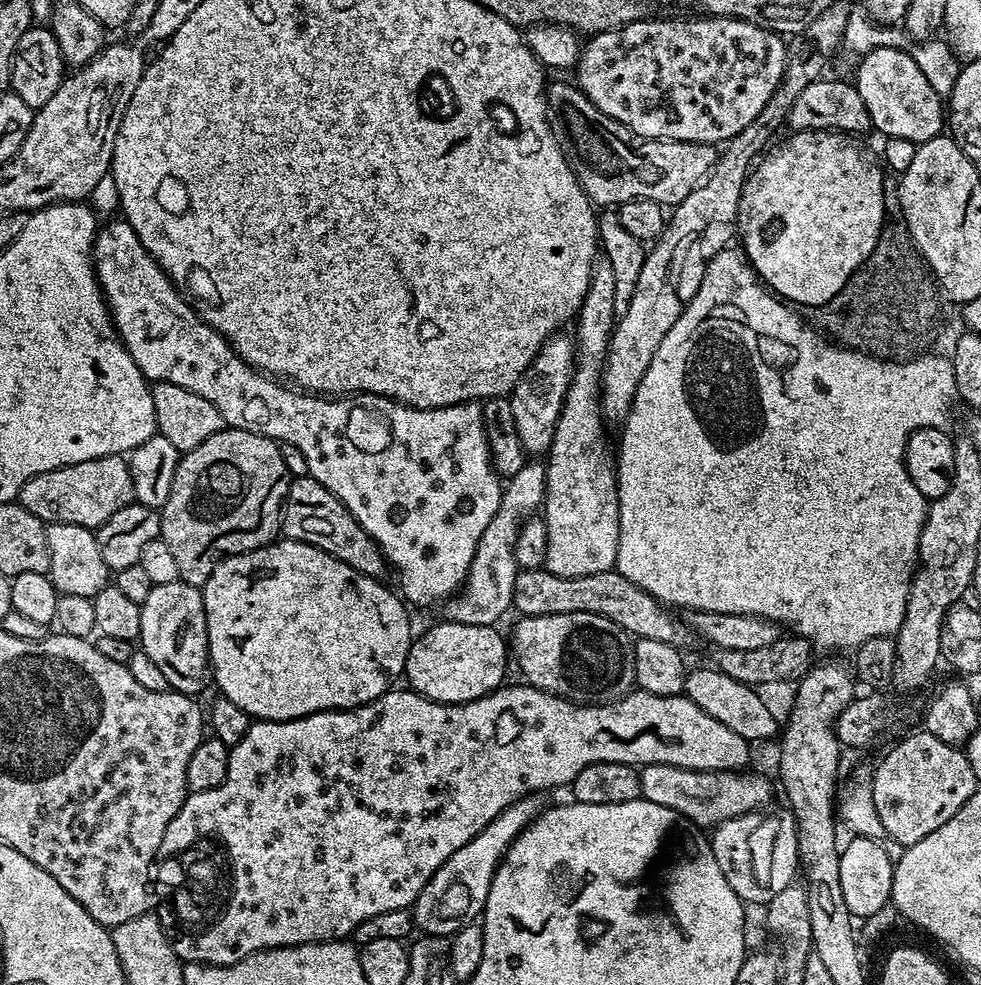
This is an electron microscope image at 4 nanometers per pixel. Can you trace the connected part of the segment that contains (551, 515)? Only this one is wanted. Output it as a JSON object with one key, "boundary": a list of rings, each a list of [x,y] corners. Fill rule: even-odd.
{"boundary":[[[606,262],[593,267],[579,320],[580,329],[574,332],[578,341],[578,367],[554,430],[554,442],[546,453],[548,485],[542,505],[548,539],[544,568],[562,578],[613,571],[618,554],[620,507],[614,452],[608,449],[604,437],[606,421],[600,407],[601,372],[614,327],[614,270]]]}

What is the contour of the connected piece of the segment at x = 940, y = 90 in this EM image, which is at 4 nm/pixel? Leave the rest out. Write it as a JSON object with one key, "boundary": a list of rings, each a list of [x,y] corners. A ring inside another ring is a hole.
{"boundary":[[[854,8],[849,11],[847,26],[840,42],[839,54],[834,56],[832,60],[833,75],[837,79],[849,79],[857,67],[858,59],[878,48],[902,49],[904,52],[909,52],[914,58],[914,62],[921,67],[922,74],[928,79],[934,92],[942,98],[951,97],[962,64],[947,41],[942,38],[933,38],[915,42],[903,27],[874,23],[862,8],[857,8],[857,10]]]}

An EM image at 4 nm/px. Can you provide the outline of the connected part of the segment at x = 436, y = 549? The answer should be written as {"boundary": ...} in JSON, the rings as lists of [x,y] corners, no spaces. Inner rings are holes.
{"boundary":[[[112,218],[108,224],[99,229],[96,233],[96,241],[92,243],[92,267],[96,269],[96,280],[100,284],[100,291],[104,293],[104,300],[108,303],[108,310],[112,313],[112,323],[116,326],[116,332],[120,335],[120,340],[126,346],[130,358],[138,366],[138,370],[150,382],[161,380],[162,382],[174,382],[174,386],[182,386],[182,390],[190,390],[206,402],[210,402],[222,414],[225,425],[229,428],[238,430],[250,430],[254,434],[262,434],[266,438],[289,444],[292,448],[300,451],[300,456],[304,459],[307,475],[322,482],[330,494],[337,496],[354,514],[354,518],[366,530],[366,534],[380,548],[380,553],[384,555],[385,561],[396,571],[396,576],[400,579],[398,592],[409,605],[417,604],[420,608],[428,608],[431,604],[439,605],[449,599],[453,594],[460,591],[464,579],[468,577],[470,562],[474,558],[474,550],[478,550],[478,538],[482,538],[482,530],[490,526],[490,518],[500,505],[500,494],[502,491],[501,477],[497,476],[492,468],[490,450],[486,442],[486,430],[482,426],[482,410],[480,404],[469,402],[467,404],[451,404],[445,408],[411,408],[408,404],[399,404],[397,400],[391,400],[389,396],[375,396],[373,392],[357,392],[355,394],[344,394],[339,398],[329,398],[324,394],[309,394],[303,390],[297,390],[292,386],[285,386],[279,379],[267,374],[261,374],[247,364],[247,362],[237,354],[229,344],[223,334],[214,330],[200,317],[191,303],[182,295],[179,288],[172,283],[172,279],[163,272],[158,266],[156,259],[142,246],[138,234],[122,218]]]}

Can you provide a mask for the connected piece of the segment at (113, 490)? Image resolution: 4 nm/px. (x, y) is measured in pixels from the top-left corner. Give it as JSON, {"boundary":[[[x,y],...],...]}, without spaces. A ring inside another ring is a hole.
{"boundary":[[[103,456],[58,470],[46,470],[46,474],[30,478],[18,497],[20,507],[30,510],[30,514],[43,520],[45,525],[77,524],[93,530],[102,527],[133,500],[132,471],[124,456]]]}

